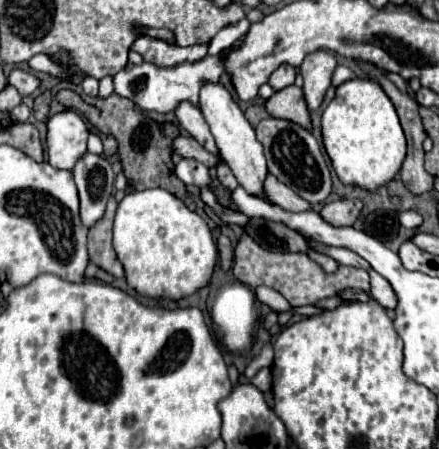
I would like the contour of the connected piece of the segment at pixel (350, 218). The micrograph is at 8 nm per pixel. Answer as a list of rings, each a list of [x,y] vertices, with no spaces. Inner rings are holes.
[[[341,198],[341,200],[325,204],[321,210],[321,216],[323,216],[323,220],[327,220],[333,226],[351,226],[359,216],[361,206],[363,204],[359,200]]]

